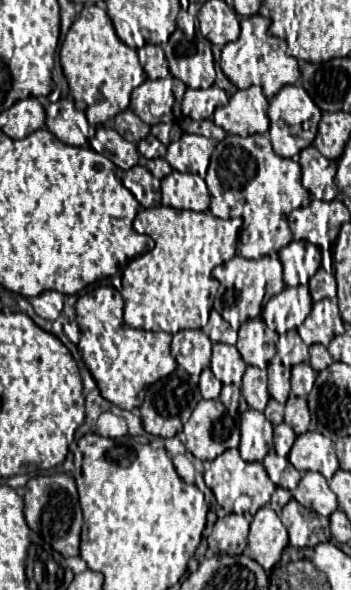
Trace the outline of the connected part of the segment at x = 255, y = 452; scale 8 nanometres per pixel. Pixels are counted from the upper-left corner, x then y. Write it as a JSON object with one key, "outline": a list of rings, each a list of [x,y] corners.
{"outline":[[[248,409],[242,413],[240,423],[240,455],[244,461],[262,461],[266,453],[272,449],[272,423],[264,417],[264,413]]]}

